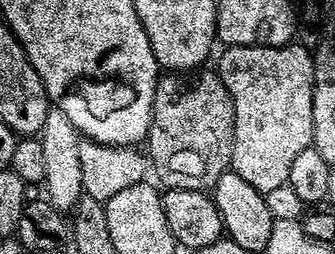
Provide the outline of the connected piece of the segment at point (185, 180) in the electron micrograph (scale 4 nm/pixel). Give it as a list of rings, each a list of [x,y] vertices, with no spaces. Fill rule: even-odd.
[[[204,71],[164,74],[156,81],[146,156],[165,189],[210,190],[232,163],[234,102],[215,71]]]

